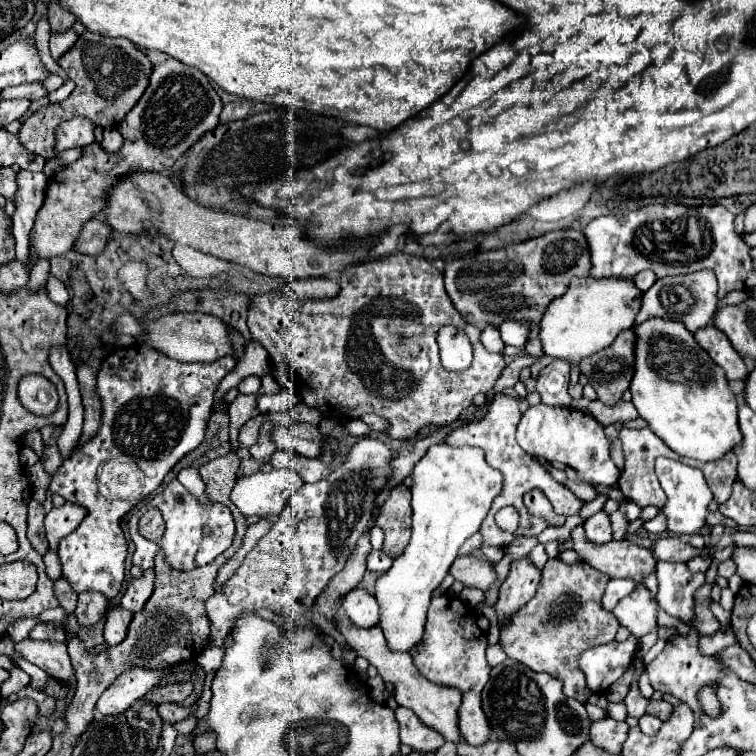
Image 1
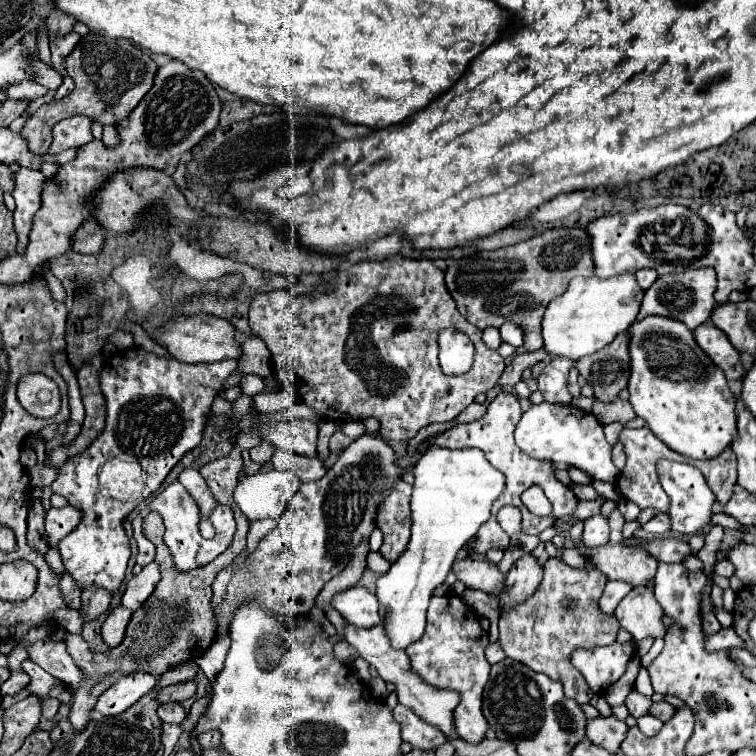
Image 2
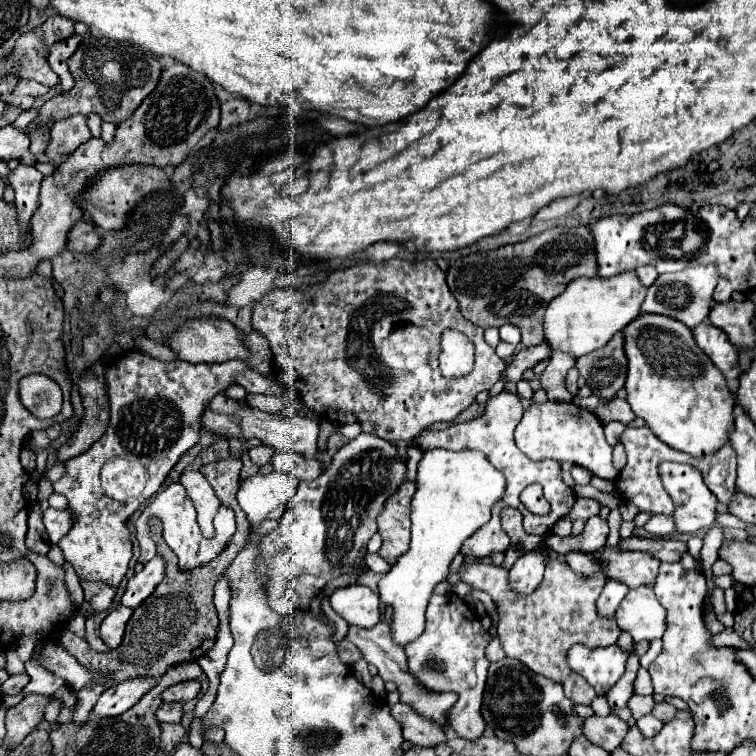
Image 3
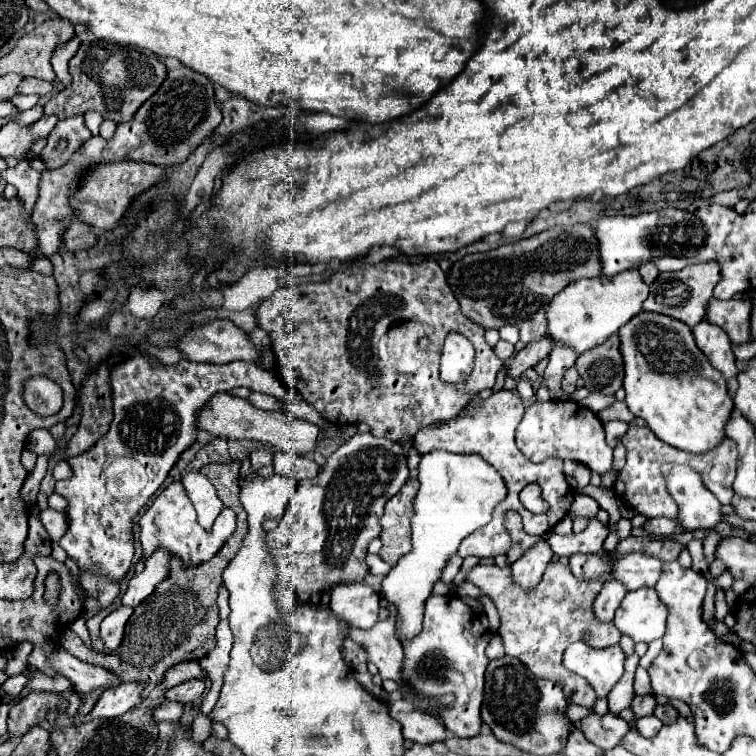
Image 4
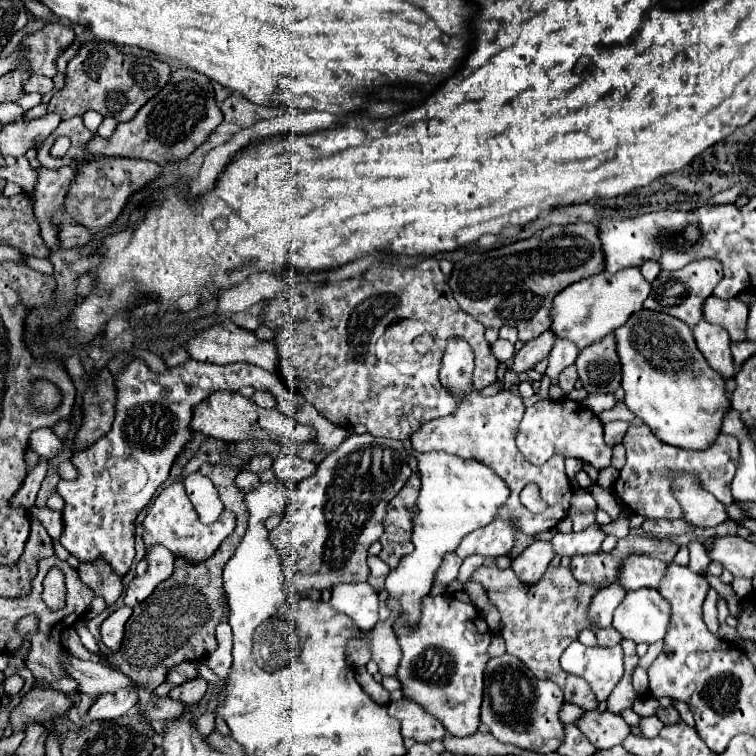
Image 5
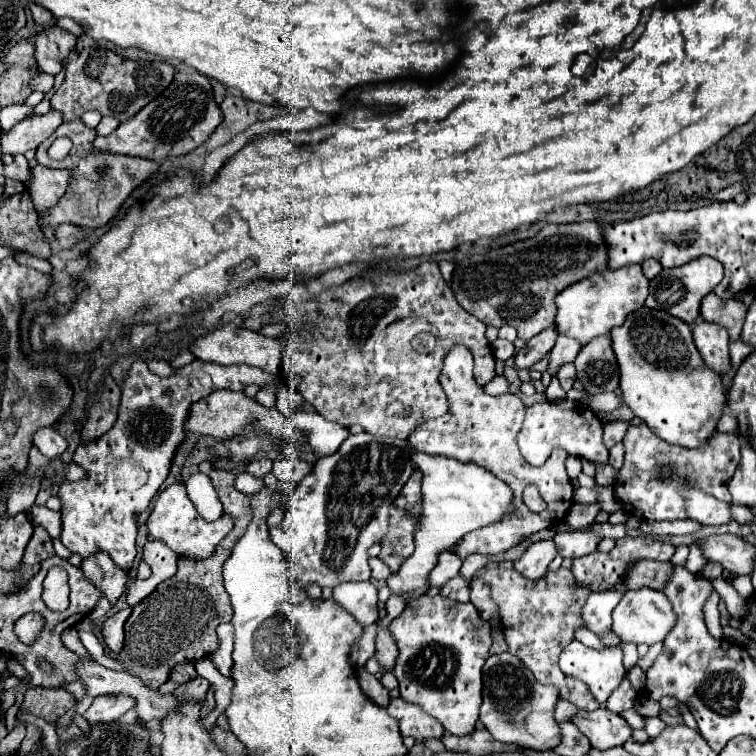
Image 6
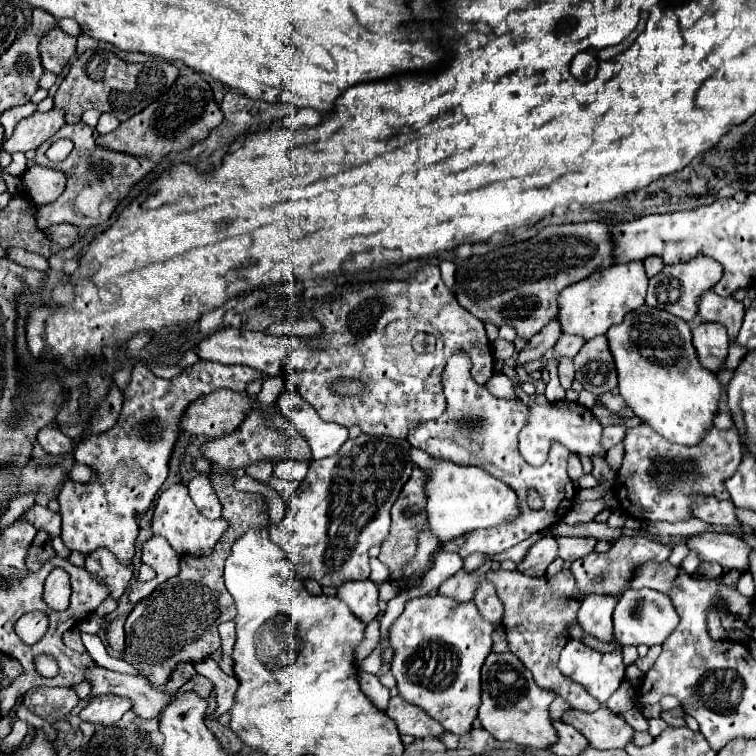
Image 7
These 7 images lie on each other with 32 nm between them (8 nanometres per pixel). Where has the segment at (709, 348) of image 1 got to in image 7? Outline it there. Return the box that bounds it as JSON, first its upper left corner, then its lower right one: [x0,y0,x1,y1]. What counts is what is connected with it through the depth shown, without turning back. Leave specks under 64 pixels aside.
[692,322,730,372]

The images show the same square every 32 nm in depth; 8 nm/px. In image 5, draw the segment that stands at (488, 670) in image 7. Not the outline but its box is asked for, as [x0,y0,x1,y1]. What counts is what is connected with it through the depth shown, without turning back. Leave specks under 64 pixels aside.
[480,654,564,754]

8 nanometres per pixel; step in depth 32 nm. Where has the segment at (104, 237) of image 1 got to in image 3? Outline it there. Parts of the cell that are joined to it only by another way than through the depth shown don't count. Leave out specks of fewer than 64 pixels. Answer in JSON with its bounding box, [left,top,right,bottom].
[66,222,100,252]

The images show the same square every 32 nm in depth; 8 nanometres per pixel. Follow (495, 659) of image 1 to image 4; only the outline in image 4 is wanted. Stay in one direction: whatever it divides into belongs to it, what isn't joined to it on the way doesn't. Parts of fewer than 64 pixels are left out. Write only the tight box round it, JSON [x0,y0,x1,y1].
[488,634,504,660]

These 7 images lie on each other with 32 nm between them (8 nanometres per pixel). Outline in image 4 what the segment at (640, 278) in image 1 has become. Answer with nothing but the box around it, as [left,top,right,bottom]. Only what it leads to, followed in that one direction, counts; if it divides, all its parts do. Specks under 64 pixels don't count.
[638,262,658,284]

